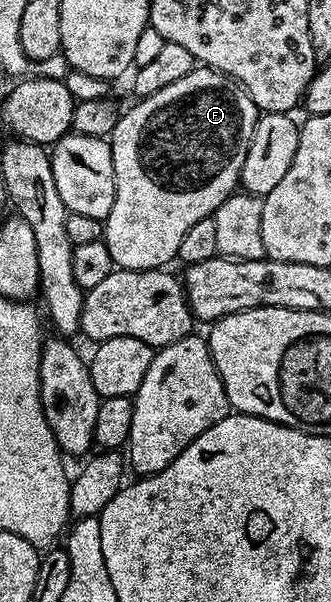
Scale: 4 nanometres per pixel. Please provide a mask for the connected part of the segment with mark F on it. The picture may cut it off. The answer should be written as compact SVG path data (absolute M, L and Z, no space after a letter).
M199 65L188 76L183 76L181 80L175 80L173 84L168 84L168 88L160 88L160 92L152 92L152 96L138 98L135 106L130 111L123 113L118 119L113 134L108 141L112 152L112 164L114 165L114 179L116 180L116 196L112 204L112 212L104 219L104 241L108 252L112 252L112 260L115 267L123 270L157 270L169 267L178 256L180 240L184 240L188 228L196 224L196 220L204 220L211 217L228 200L230 194L239 189L244 168L244 156L248 156L248 144L252 140L252 132L256 128L260 111L256 104L246 94L246 91L226 74L218 70L210 70L207 66Z

